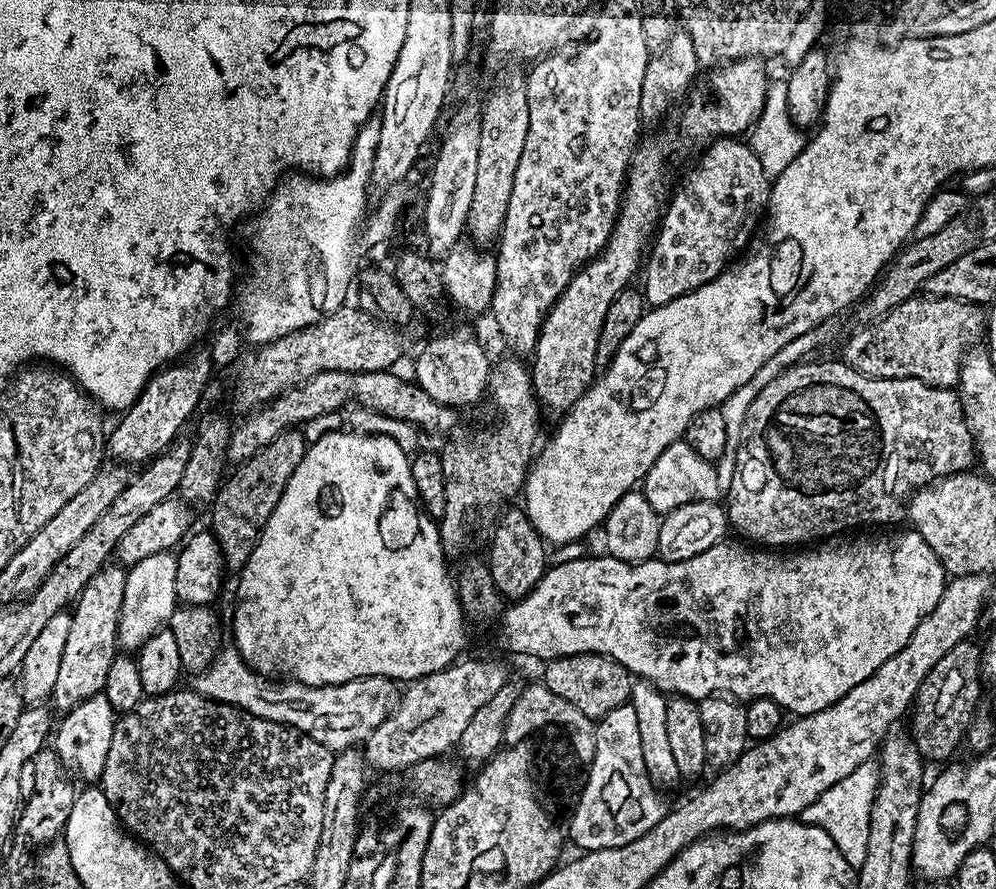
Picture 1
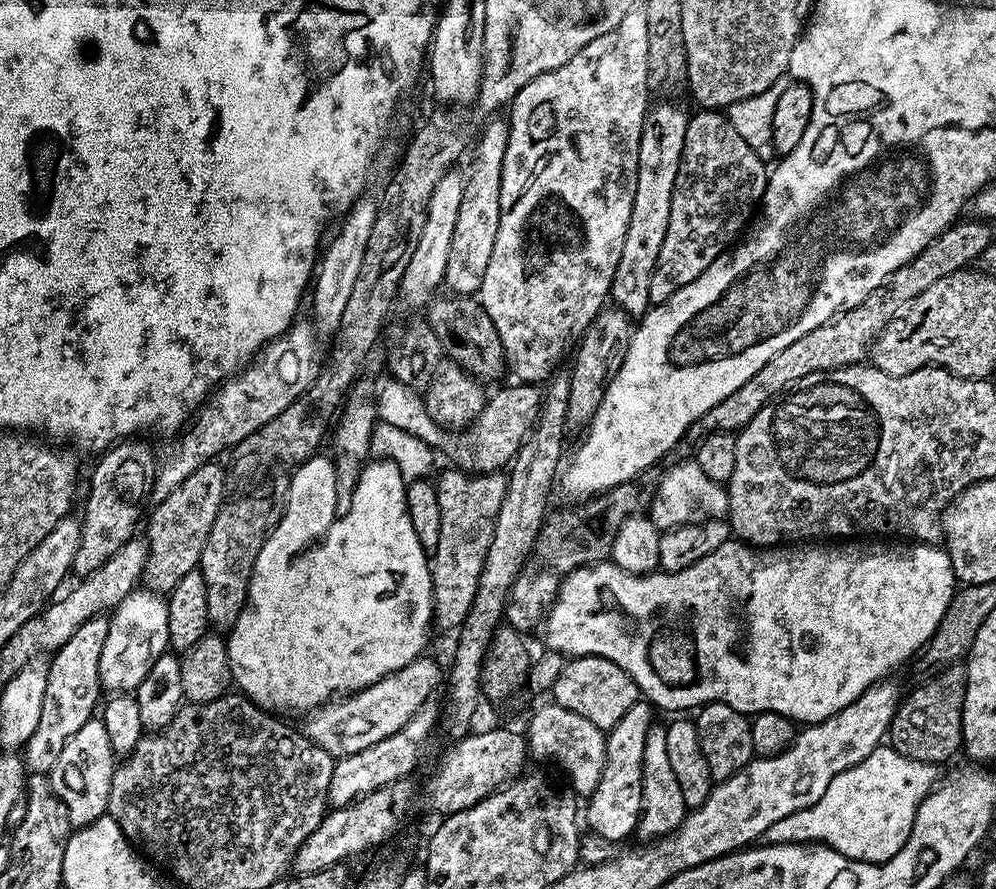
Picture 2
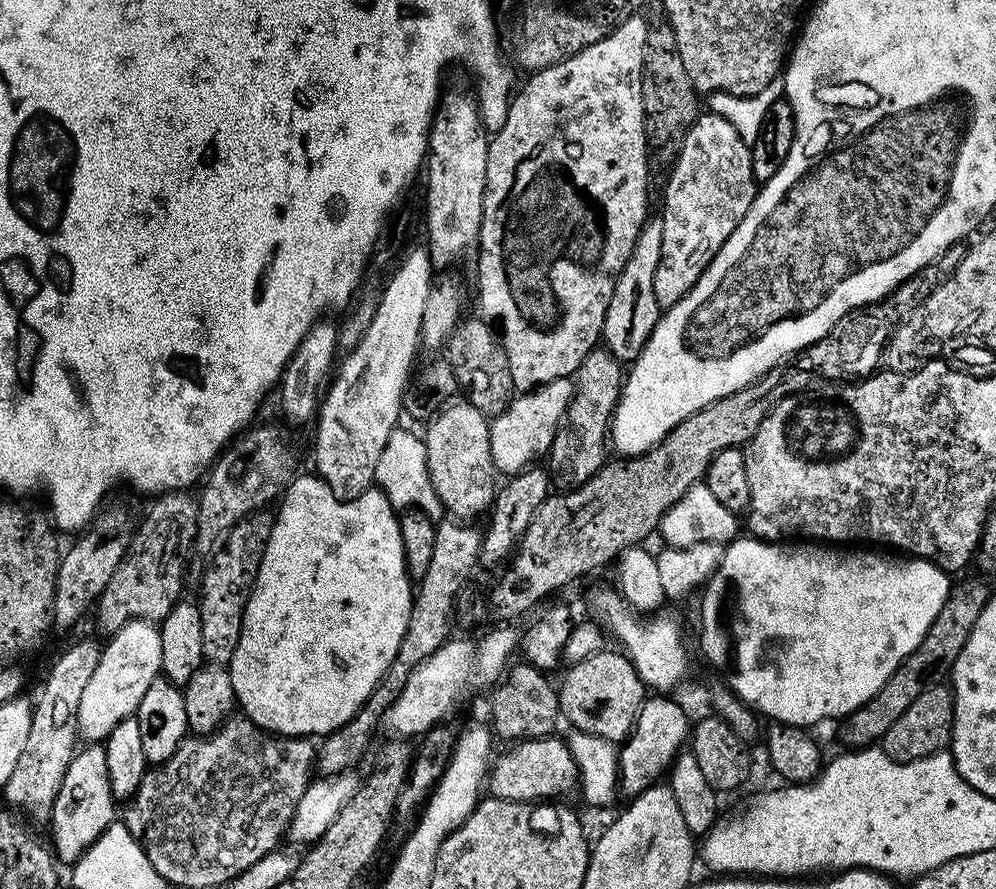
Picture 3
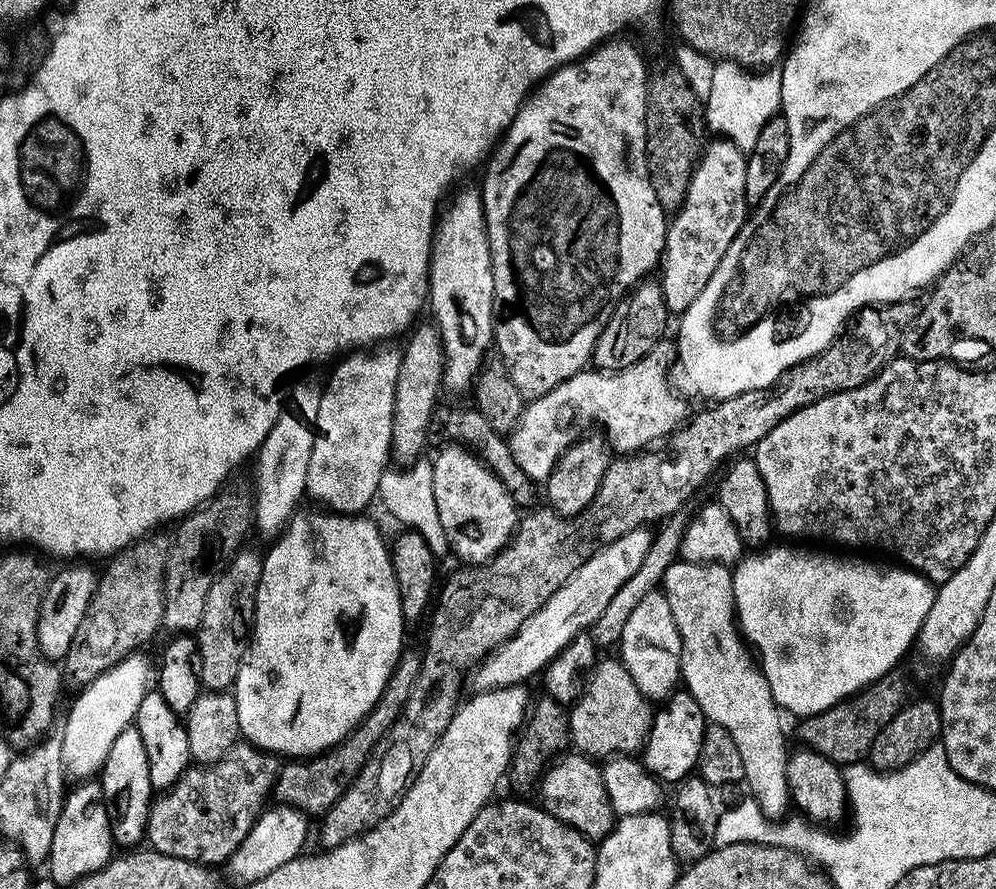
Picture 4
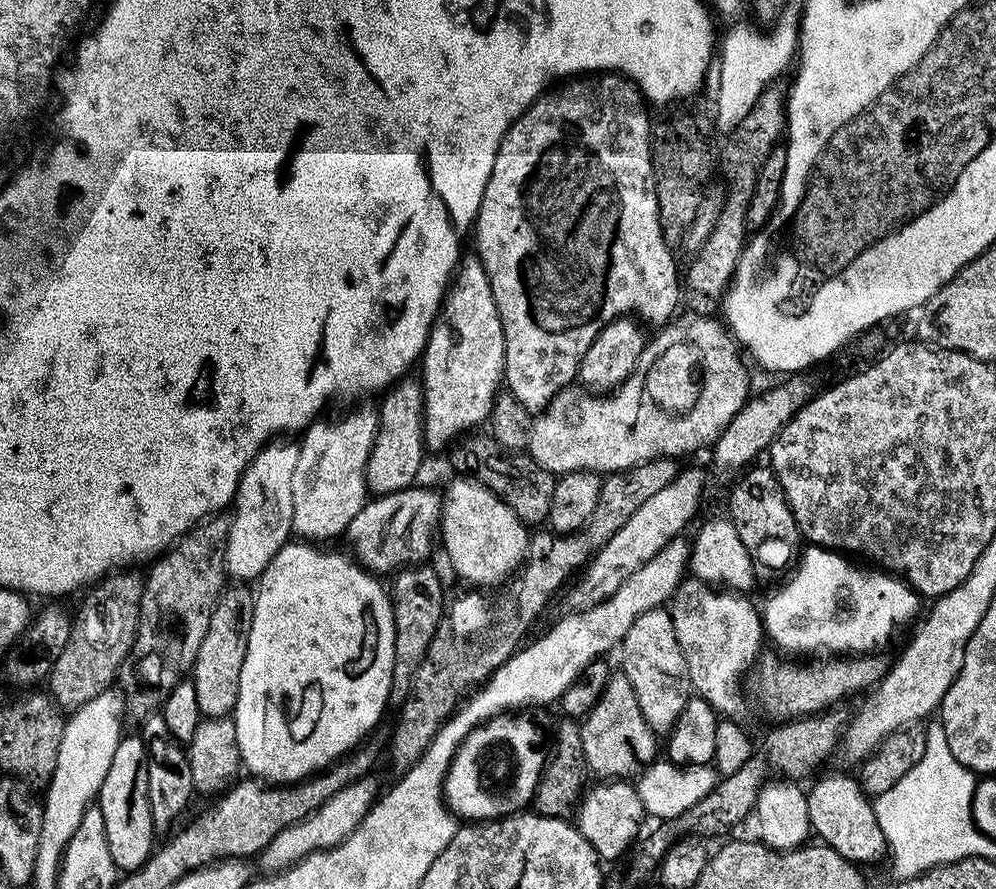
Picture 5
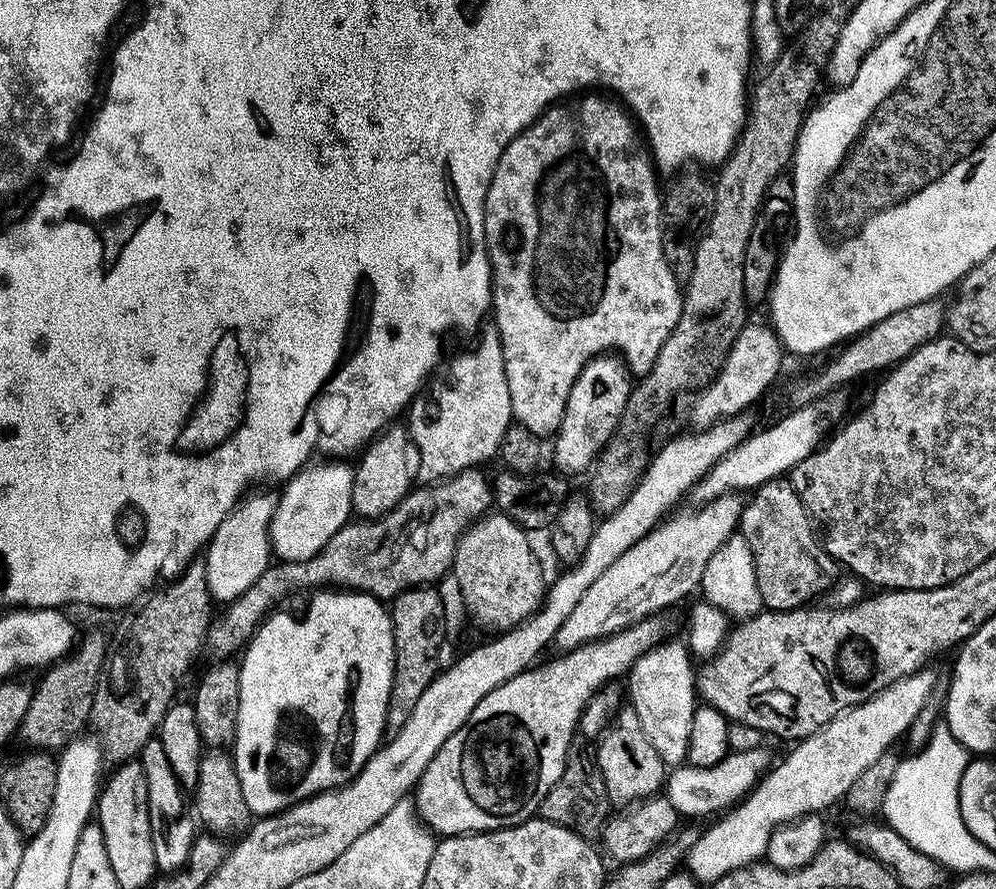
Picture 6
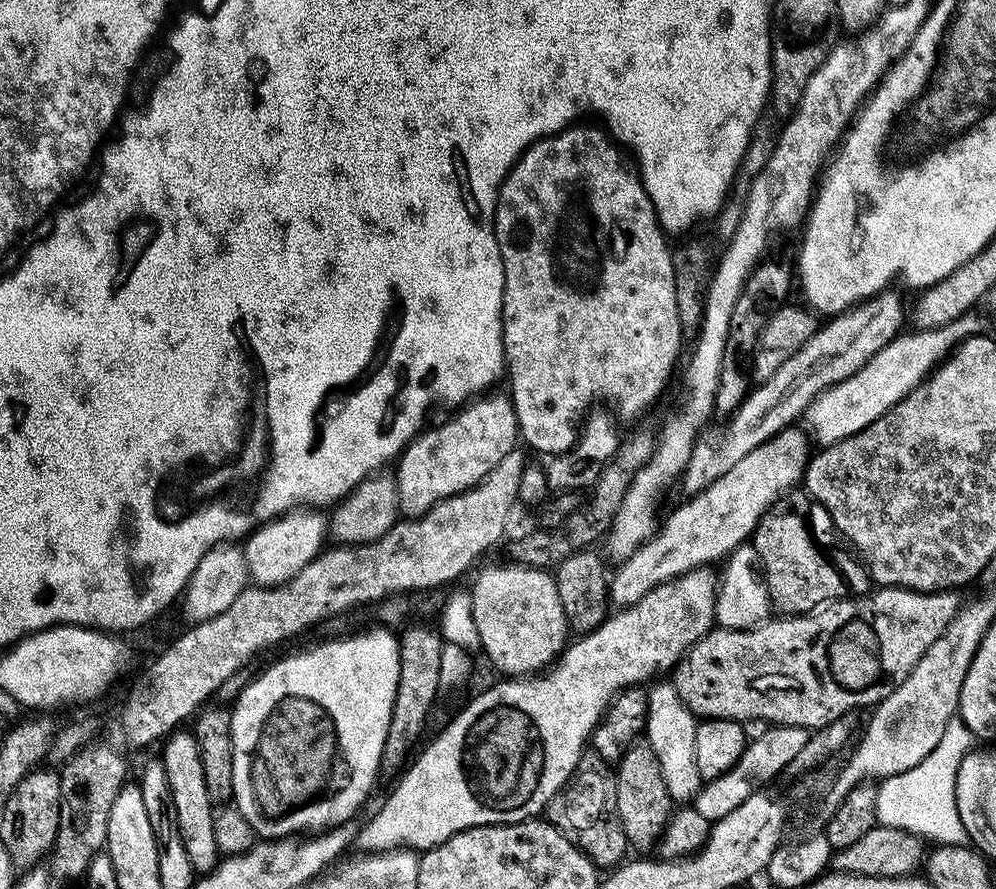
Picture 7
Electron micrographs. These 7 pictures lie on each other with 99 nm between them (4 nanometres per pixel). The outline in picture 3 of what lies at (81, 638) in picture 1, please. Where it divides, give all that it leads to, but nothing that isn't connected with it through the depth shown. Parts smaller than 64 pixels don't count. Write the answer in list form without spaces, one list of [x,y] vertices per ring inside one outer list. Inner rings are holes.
[[[80,640],[77,644],[72,644],[56,661],[52,664],[52,669],[48,672],[48,677],[44,680],[44,689],[40,692],[40,697],[35,697],[32,710],[32,721],[30,722],[30,738],[26,738],[26,747],[22,749],[22,754],[18,757],[18,762],[14,766],[14,774],[10,774],[10,782],[2,790],[2,796],[9,800],[13,809],[19,810],[29,820],[51,821],[54,798],[58,798],[58,790],[62,786],[62,778],[66,778],[66,770],[70,766],[73,756],[78,751],[78,702],[82,702],[82,694],[86,690],[86,682],[90,682],[90,674],[100,661],[101,645],[95,644],[92,640]]]

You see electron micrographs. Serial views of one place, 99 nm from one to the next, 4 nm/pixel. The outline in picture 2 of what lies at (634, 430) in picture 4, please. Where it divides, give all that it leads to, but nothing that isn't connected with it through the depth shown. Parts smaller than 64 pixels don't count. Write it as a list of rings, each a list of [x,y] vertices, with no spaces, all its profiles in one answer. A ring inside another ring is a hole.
[[[512,382],[509,388],[500,388],[493,396],[491,393],[484,401],[482,414],[478,414],[466,432],[468,441],[464,444],[464,452],[468,455],[467,467],[476,474],[507,469],[524,443],[524,437],[536,425],[541,399],[541,389],[532,382]]]

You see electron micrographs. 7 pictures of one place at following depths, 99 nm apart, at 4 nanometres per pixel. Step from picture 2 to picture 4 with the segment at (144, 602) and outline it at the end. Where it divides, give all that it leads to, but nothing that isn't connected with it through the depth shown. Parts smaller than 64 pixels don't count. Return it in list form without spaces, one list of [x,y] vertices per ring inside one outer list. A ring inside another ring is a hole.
[[[144,654],[126,657],[98,678],[94,678],[94,682],[79,689],[80,697],[73,702],[72,709],[64,720],[64,732],[60,736],[62,762],[69,777],[77,776],[75,779],[80,782],[95,777],[104,767],[106,754],[110,754],[110,746],[114,746],[114,738],[118,738],[122,730],[133,727],[138,706],[150,690],[148,660],[140,655]]]

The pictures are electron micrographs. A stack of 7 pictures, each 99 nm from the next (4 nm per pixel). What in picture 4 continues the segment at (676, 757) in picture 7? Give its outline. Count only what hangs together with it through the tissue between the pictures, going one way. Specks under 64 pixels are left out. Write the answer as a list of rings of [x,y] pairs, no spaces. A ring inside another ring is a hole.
[[[657,590],[646,594],[638,606],[634,606],[630,618],[626,618],[626,627],[622,629],[622,638],[618,645],[618,659],[630,670],[630,678],[634,678],[634,686],[642,690],[649,702],[663,702],[677,691],[681,683],[680,659],[682,658],[682,638],[678,634],[678,626],[674,622],[674,610],[670,610],[670,602],[663,591]]]

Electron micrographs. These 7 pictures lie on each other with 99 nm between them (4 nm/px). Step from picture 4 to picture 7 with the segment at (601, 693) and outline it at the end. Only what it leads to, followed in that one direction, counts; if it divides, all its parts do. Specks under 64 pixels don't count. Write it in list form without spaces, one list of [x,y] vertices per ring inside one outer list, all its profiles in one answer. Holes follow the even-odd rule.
[[[640,742],[625,755],[620,769],[615,769],[614,779],[616,782],[616,801],[618,802],[618,814],[622,822],[622,830],[626,830],[626,838],[633,849],[655,849],[663,838],[664,831],[668,826],[669,817],[674,811],[672,795],[666,790],[666,778],[662,778],[662,766],[658,758],[654,758],[654,750],[647,743]]]

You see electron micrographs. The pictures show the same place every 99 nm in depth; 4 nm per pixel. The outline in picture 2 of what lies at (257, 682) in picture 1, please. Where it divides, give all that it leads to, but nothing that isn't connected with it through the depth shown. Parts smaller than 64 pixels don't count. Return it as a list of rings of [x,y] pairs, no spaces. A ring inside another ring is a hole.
[[[421,658],[402,666],[402,670],[392,672],[388,676],[383,676],[378,682],[370,686],[361,688],[358,692],[341,695],[327,704],[320,705],[319,708],[307,713],[308,721],[302,724],[304,735],[310,737],[322,750],[326,750],[333,758],[358,754],[358,750],[366,750],[366,746],[374,746],[374,742],[382,742],[382,738],[390,738],[390,734],[398,734],[402,726],[414,718],[414,714],[423,704],[429,703],[432,691],[436,687],[441,687],[442,672],[434,661],[429,658]]]

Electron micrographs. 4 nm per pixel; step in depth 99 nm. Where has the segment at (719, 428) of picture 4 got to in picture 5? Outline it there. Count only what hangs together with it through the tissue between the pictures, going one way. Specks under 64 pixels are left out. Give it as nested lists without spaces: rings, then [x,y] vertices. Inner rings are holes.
[[[672,458],[648,460],[644,464],[635,464],[626,472],[605,475],[598,494],[598,506],[584,527],[567,534],[540,530],[544,532],[531,537],[530,551],[522,567],[497,591],[501,591],[497,596],[468,590],[472,592],[445,607],[442,622],[438,622],[438,630],[434,630],[434,642],[430,642],[430,650],[426,650],[426,658],[422,658],[422,666],[418,666],[414,674],[407,698],[399,705],[396,729],[390,732],[390,753],[400,770],[411,768],[420,759],[435,738],[436,731],[452,715],[461,699],[483,685],[517,652],[525,639],[523,636],[531,630],[532,623],[543,614],[552,595],[572,572],[583,569],[600,547],[630,522],[630,514],[634,514],[642,502],[670,486],[678,473],[676,464]]]

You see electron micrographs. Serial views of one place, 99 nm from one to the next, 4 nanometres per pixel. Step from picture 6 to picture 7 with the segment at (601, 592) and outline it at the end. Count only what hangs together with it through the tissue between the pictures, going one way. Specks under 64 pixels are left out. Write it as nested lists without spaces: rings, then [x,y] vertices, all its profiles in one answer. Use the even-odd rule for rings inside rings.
[[[789,426],[772,436],[771,439],[756,447],[742,458],[726,474],[716,477],[702,491],[695,493],[689,502],[681,508],[676,508],[668,516],[668,521],[663,521],[662,527],[656,535],[642,545],[638,551],[628,560],[619,565],[620,568],[610,580],[610,600],[613,605],[627,606],[636,604],[650,590],[657,588],[659,584],[665,584],[667,580],[679,580],[692,568],[704,565],[715,565],[715,560],[725,559],[737,548],[741,547],[756,531],[756,525],[760,519],[773,507],[772,503],[783,494],[787,488],[792,488],[796,483],[801,483],[806,472],[806,456],[796,450],[795,427]]]

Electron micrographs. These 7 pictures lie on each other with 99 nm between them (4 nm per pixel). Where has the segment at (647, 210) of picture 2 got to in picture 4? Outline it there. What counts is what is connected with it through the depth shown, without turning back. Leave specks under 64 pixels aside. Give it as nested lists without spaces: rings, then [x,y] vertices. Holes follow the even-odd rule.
[[[652,278],[641,280],[620,299],[614,314],[610,314],[592,351],[591,363],[600,370],[615,370],[638,362],[653,346],[661,343],[663,336],[660,335],[663,334],[668,319],[670,313],[664,304],[659,283]]]

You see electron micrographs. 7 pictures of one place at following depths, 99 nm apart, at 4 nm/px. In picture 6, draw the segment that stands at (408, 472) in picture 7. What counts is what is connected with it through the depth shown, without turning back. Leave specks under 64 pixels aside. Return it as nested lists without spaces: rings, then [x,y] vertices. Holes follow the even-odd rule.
[[[494,326],[485,327],[479,333],[476,345],[469,352],[460,352],[448,364],[448,377],[444,385],[429,400],[417,399],[407,409],[406,427],[420,455],[418,480],[421,485],[435,484],[460,472],[479,469],[488,459],[500,451],[503,438],[514,424],[510,406],[510,386],[506,386],[506,366],[502,358],[500,331]]]

